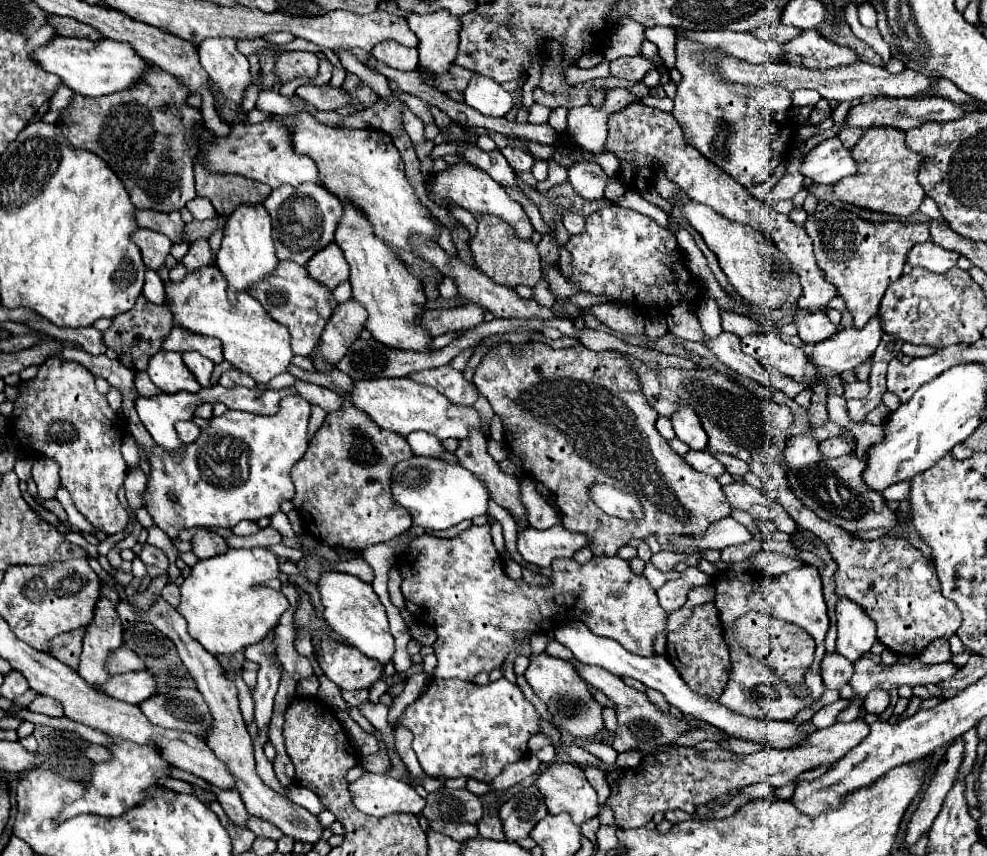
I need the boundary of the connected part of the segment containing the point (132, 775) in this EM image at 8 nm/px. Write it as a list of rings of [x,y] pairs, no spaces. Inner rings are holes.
[[[115,740],[115,746],[109,748],[113,752],[113,758],[109,762],[103,764],[95,764],[89,784],[87,784],[87,792],[81,800],[69,804],[61,816],[59,822],[73,818],[77,814],[99,814],[99,816],[121,816],[123,812],[131,810],[133,806],[137,806],[137,802],[141,802],[143,790],[149,786],[155,786],[159,778],[167,778],[167,768],[169,764],[165,760],[161,760],[161,756],[157,754],[157,746],[155,744],[145,744],[145,746],[137,746],[133,742]]]

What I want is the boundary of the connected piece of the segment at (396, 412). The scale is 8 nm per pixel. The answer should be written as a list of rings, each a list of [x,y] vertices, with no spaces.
[[[377,378],[377,380],[355,380],[349,390],[349,400],[357,410],[365,412],[373,422],[389,432],[407,436],[415,430],[425,430],[439,440],[467,438],[469,428],[479,428],[479,414],[471,406],[453,406],[433,386],[415,384],[409,378]]]

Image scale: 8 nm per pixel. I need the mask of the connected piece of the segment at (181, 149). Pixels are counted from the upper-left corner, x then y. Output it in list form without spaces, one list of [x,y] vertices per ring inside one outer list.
[[[151,64],[153,70],[145,74],[141,82],[129,86],[129,90],[121,90],[117,94],[107,94],[101,98],[85,98],[81,94],[73,94],[67,108],[61,110],[55,126],[61,128],[63,136],[73,148],[83,148],[107,162],[107,166],[121,176],[125,190],[135,208],[139,210],[157,210],[157,212],[173,212],[181,210],[189,200],[195,198],[195,182],[193,182],[193,122],[203,122],[201,110],[187,104],[189,90],[177,82],[171,74],[165,74],[159,66]]]

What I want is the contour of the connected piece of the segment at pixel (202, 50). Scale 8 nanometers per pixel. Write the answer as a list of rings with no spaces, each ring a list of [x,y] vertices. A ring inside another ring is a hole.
[[[209,38],[197,50],[201,66],[213,82],[213,90],[223,94],[215,102],[229,102],[241,110],[243,94],[251,84],[251,72],[247,58],[237,52],[233,38]]]

